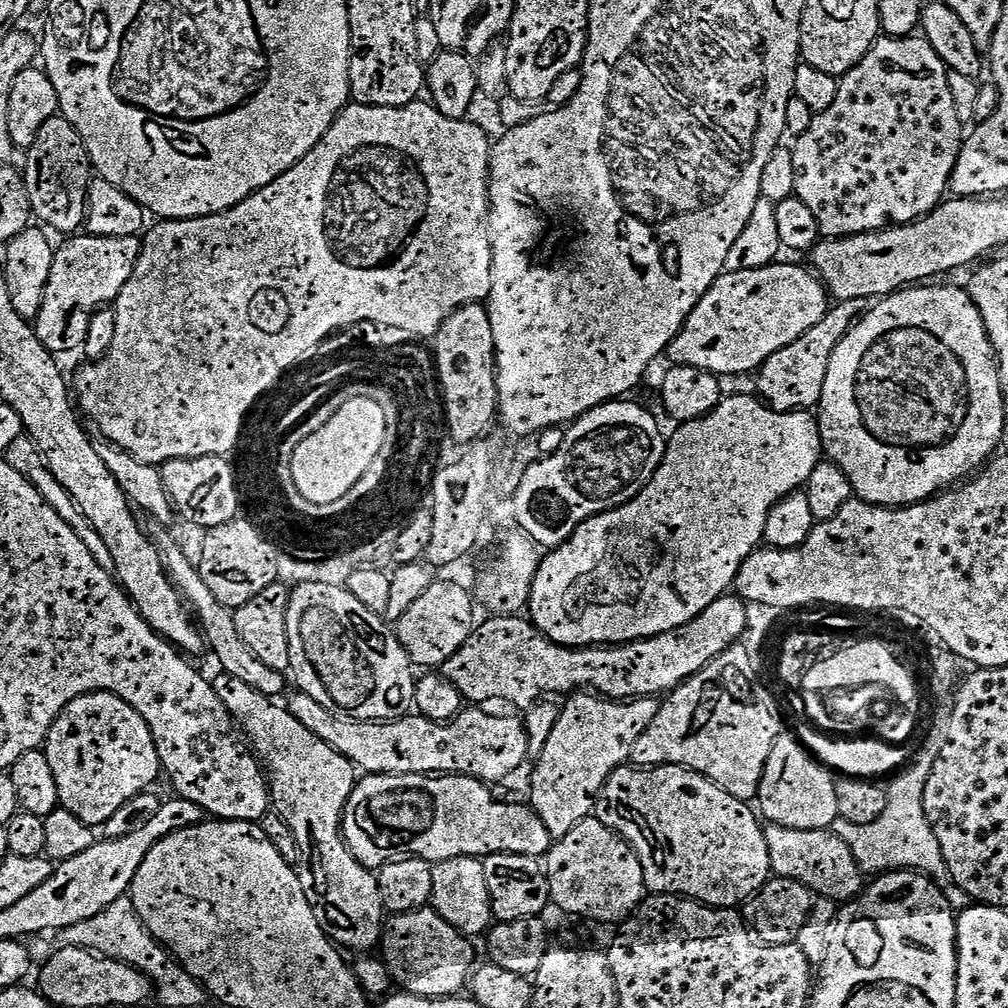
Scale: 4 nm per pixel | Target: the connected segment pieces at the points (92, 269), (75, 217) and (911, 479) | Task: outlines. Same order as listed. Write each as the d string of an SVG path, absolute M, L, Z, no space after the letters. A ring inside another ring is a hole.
M76 234L65 240L68 241L61 248L59 245L55 249L46 294L34 321L37 338L53 354L72 352L87 342L92 315L103 304L111 305L118 298L122 286L130 282L130 274L134 274L142 247L140 236L106 238Z
M63 115L50 117L38 130L38 138L26 150L22 175L33 217L53 233L76 234L85 227L88 211L88 186L94 179L94 169L84 149L84 139Z
M940 282L933 283L931 286L909 286L873 303L867 313L856 320L833 351L830 366L826 370L822 398L818 405L820 442L827 459L845 472L846 478L852 483L853 493L863 503L874 504L881 508L902 508L910 504L918 504L922 500L931 500L941 490L971 477L993 459L997 451L995 448L999 446L1000 439L1004 436L1004 400L1006 400L1006 393L1000 385L1000 369L996 363L996 354L992 351L992 340L988 336L980 312L972 303L971 295L965 289L963 292L962 289L951 288L948 284L940 285ZM908 320L936 320L932 324L932 337L928 337L920 328L911 332L907 328Z

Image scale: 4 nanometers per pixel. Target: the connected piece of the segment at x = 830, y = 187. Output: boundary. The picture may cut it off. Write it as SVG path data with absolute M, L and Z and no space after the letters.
M919 35L884 36L877 39L872 49L844 76L839 77L834 102L826 110L815 113L810 126L800 136L795 137L791 145L794 158L795 195L806 204L820 223L820 235L824 238L843 238L845 236L861 236L863 232L878 232L882 228L890 228L897 224L910 224L927 216L929 212L939 208L950 188L952 171L956 168L956 159L966 139L966 132L955 110L954 96L951 94L949 80L950 69L944 65L942 58L930 46L930 42Z

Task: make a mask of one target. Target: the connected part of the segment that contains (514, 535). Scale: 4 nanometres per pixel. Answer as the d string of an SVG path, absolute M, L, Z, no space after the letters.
M511 530L500 540L500 549L480 568L476 576L474 600L486 613L495 616L515 616L523 613L528 607L528 599L532 593L532 583L536 572L540 569L541 549L528 535L519 530Z

